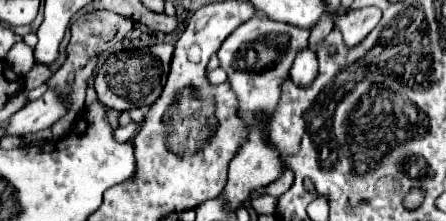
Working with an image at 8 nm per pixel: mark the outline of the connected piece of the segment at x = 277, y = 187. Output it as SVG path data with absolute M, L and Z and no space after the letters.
M285 170L285 174L279 178L279 180L275 180L275 182L271 182L267 188L263 188L263 190L259 190L259 192L255 192L251 198L257 198L259 194L271 194L271 196L275 196L275 198L279 198L281 194L285 194L289 188L291 188L291 184L293 184L293 180L295 180L295 174L293 174L293 170Z

